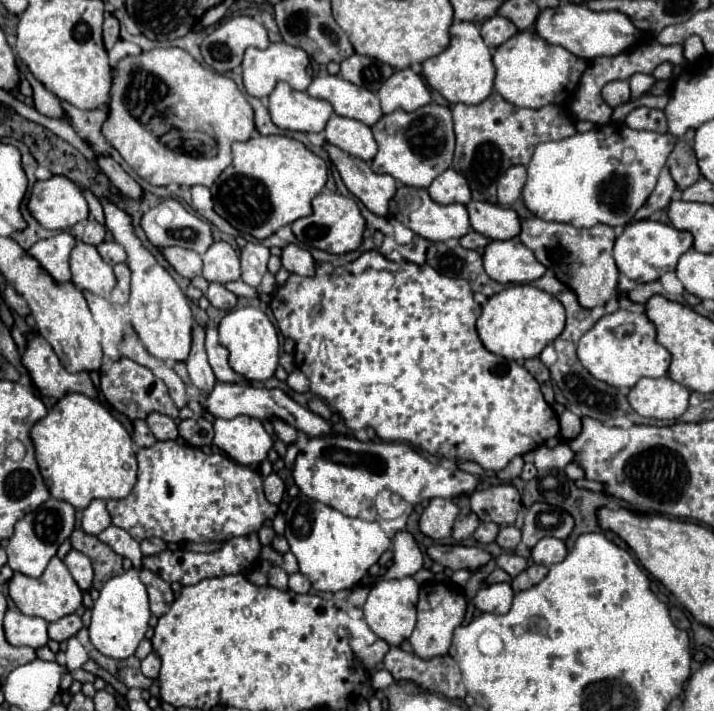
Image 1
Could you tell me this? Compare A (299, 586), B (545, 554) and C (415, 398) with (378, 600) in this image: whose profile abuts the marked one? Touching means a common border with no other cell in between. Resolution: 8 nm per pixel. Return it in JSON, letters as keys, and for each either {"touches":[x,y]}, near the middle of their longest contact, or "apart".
{"A":"apart","B":"apart","C":"apart"}

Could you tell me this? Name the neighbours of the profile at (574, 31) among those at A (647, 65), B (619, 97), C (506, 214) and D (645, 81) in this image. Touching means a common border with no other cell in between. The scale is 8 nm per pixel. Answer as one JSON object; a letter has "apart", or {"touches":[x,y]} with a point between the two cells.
{"A":{"touches":[615,54]},"B":"apart","C":"apart","D":"apart"}

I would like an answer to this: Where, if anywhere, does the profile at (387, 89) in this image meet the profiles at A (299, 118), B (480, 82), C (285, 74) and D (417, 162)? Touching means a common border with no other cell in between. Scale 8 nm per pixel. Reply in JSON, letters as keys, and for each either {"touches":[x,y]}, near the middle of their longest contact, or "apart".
{"A":"apart","B":{"touches":[425,82]},"C":"apart","D":{"touches":[408,111]}}

